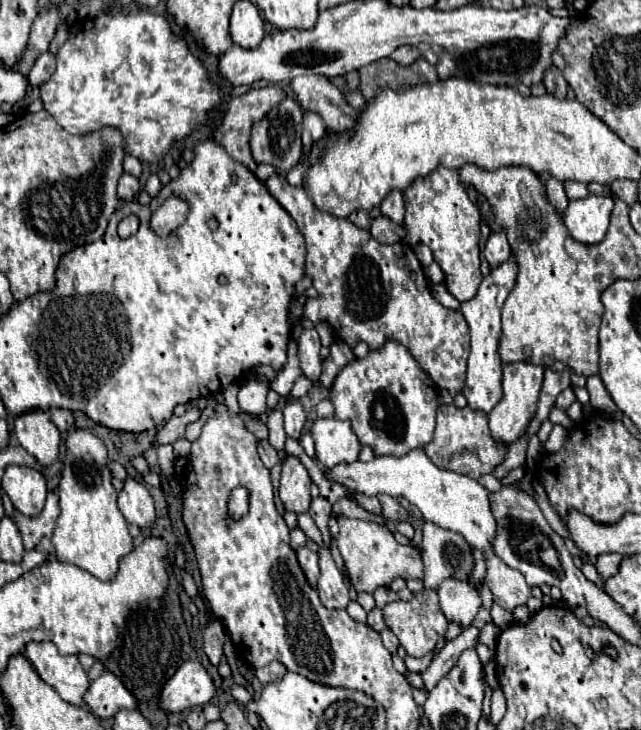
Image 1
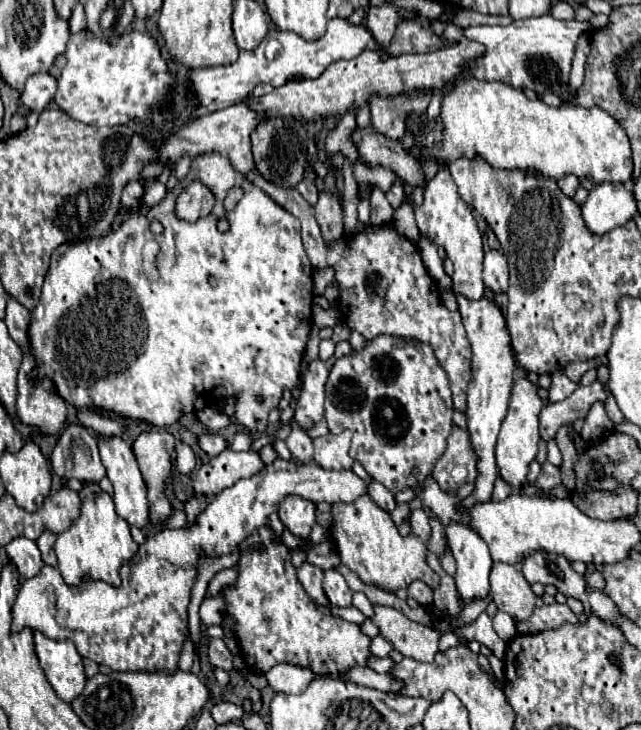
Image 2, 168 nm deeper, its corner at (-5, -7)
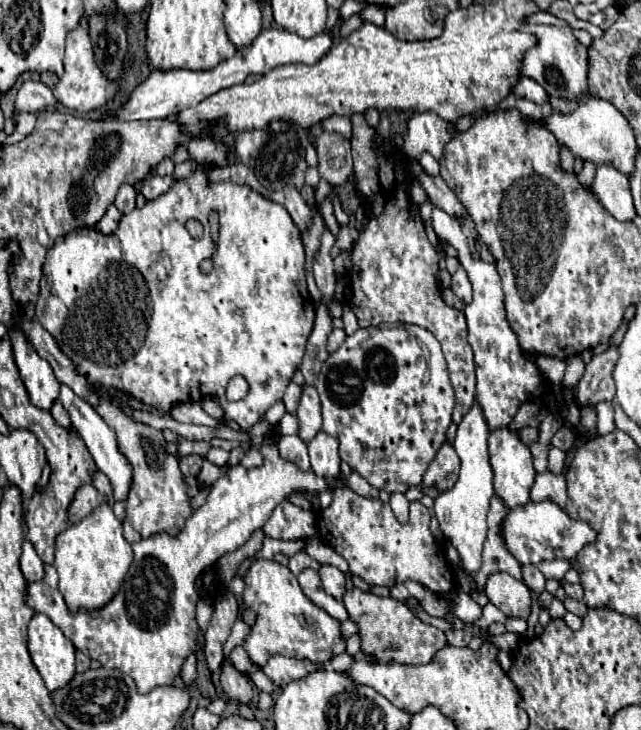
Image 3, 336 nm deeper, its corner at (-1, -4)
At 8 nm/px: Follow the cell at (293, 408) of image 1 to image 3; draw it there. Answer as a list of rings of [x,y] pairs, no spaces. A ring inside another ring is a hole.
[[[287,435],[287,437],[279,437],[279,453],[283,459],[295,463],[297,467],[301,467],[303,471],[309,471],[309,455],[307,455],[307,443],[299,437],[299,435]]]

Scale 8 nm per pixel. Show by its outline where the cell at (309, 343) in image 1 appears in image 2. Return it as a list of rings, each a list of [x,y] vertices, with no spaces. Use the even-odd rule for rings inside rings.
[[[313,360],[309,364],[309,370],[303,376],[301,396],[295,404],[295,420],[301,428],[311,428],[313,424],[323,420],[323,400],[325,400],[327,376],[329,372],[321,360]]]

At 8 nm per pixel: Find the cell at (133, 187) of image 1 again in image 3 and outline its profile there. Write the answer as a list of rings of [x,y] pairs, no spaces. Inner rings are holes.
[[[121,185],[121,189],[117,191],[117,197],[115,197],[115,205],[121,213],[129,213],[135,209],[135,189],[133,185]]]

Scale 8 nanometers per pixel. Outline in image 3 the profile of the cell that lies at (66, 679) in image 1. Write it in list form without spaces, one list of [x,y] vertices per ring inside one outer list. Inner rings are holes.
[[[35,613],[29,621],[29,653],[49,691],[65,687],[75,675],[75,647],[51,623],[47,615]]]

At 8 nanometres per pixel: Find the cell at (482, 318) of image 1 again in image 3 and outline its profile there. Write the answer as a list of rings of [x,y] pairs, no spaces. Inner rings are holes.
[[[479,401],[473,403],[473,407],[463,415],[463,421],[459,423],[457,437],[455,437],[455,451],[461,459],[461,473],[457,483],[449,489],[443,491],[435,499],[435,515],[439,519],[441,533],[447,543],[451,543],[457,553],[461,567],[475,577],[479,567],[481,567],[481,553],[483,553],[483,543],[487,539],[487,511],[489,511],[489,499],[495,493],[493,491],[493,469],[489,463],[489,427],[483,415],[483,409]]]

